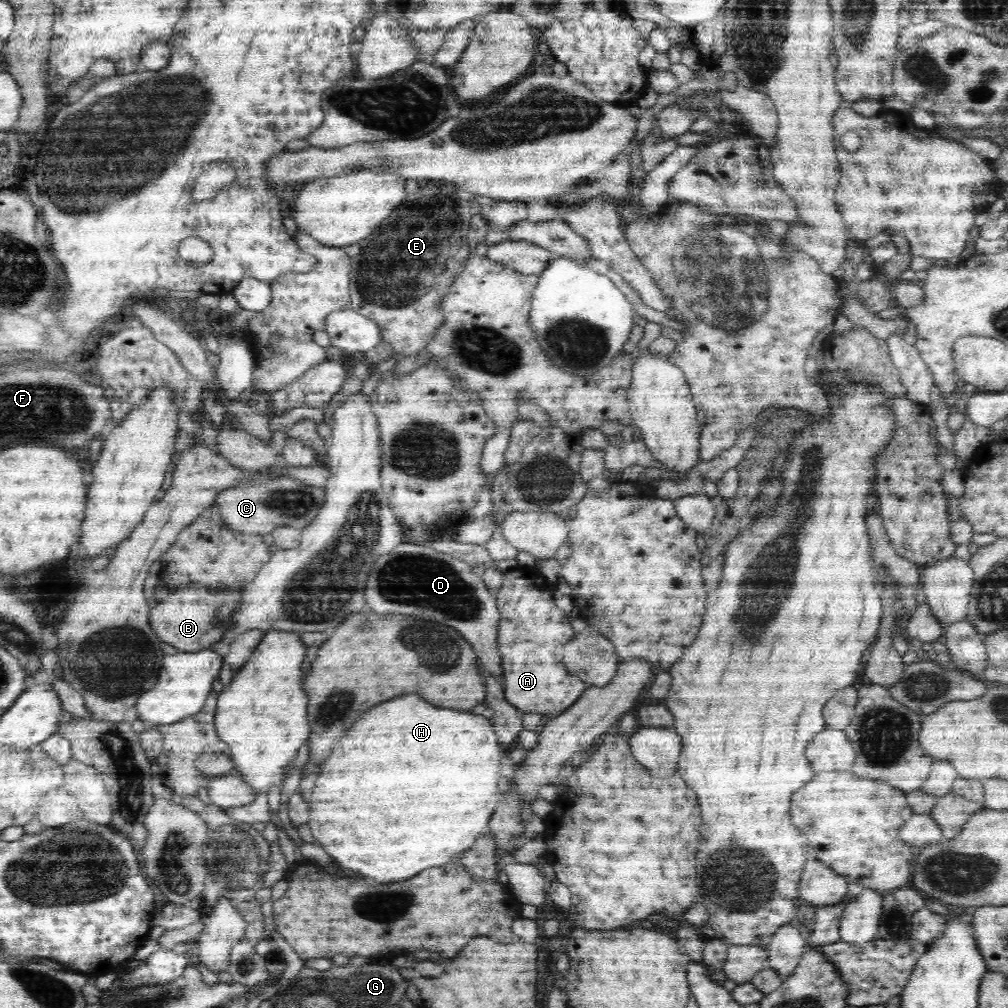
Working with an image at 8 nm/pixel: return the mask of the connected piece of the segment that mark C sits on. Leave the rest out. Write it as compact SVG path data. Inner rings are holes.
M276 477L259 483L240 483L235 487L221 490L216 497L222 522L232 531L246 535L262 535L267 538L278 527L304 530L312 522L324 504L325 492L322 488L310 486L292 477Z

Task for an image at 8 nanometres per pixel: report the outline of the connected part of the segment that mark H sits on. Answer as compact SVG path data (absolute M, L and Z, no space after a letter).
M416 694L392 698L368 710L322 762L307 824L317 842L344 868L378 882L412 878L424 868L442 866L469 851L478 836L489 832L490 818L501 802L498 780L503 755L486 717L434 706Z

